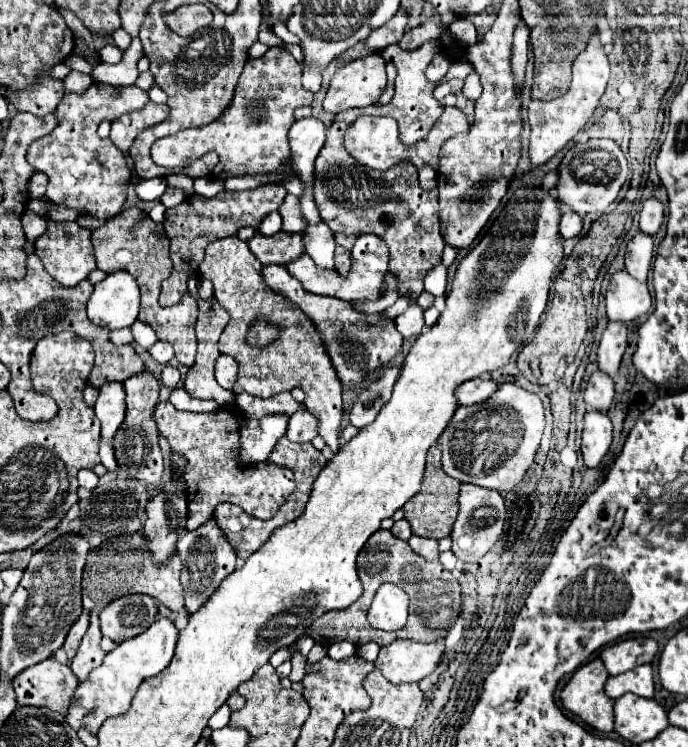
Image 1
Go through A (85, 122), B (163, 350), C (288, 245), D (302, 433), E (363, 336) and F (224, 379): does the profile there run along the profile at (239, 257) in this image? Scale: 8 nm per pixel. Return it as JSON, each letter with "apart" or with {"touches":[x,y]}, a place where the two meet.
{"A":"apart","B":"apart","C":{"touches":[253,254]},"D":{"touches":[315,416]},"E":{"touches":[308,317]},"F":{"touches":[237,367]}}

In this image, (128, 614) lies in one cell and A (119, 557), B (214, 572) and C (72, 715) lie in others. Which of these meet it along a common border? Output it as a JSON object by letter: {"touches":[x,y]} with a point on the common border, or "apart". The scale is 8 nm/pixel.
{"A":{"touches":[130,594]},"B":"apart","C":{"touches":[141,633]}}

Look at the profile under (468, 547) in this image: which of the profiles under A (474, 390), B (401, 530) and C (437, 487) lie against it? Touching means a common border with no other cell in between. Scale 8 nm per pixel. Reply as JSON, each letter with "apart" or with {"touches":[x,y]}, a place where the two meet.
{"A":"apart","B":"apart","C":{"touches":[458,509]}}

